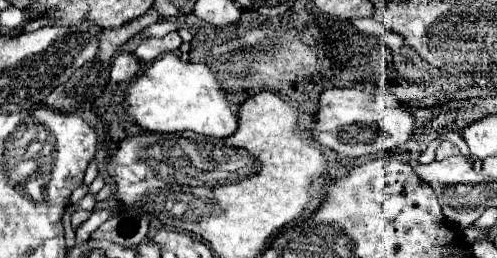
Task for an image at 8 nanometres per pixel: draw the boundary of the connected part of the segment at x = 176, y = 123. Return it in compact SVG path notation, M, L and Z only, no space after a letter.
M175 54L157 58L133 84L127 88L127 114L151 132L197 132L213 138L229 138L239 128L239 118L231 112L225 90L219 78L207 64L183 62Z

